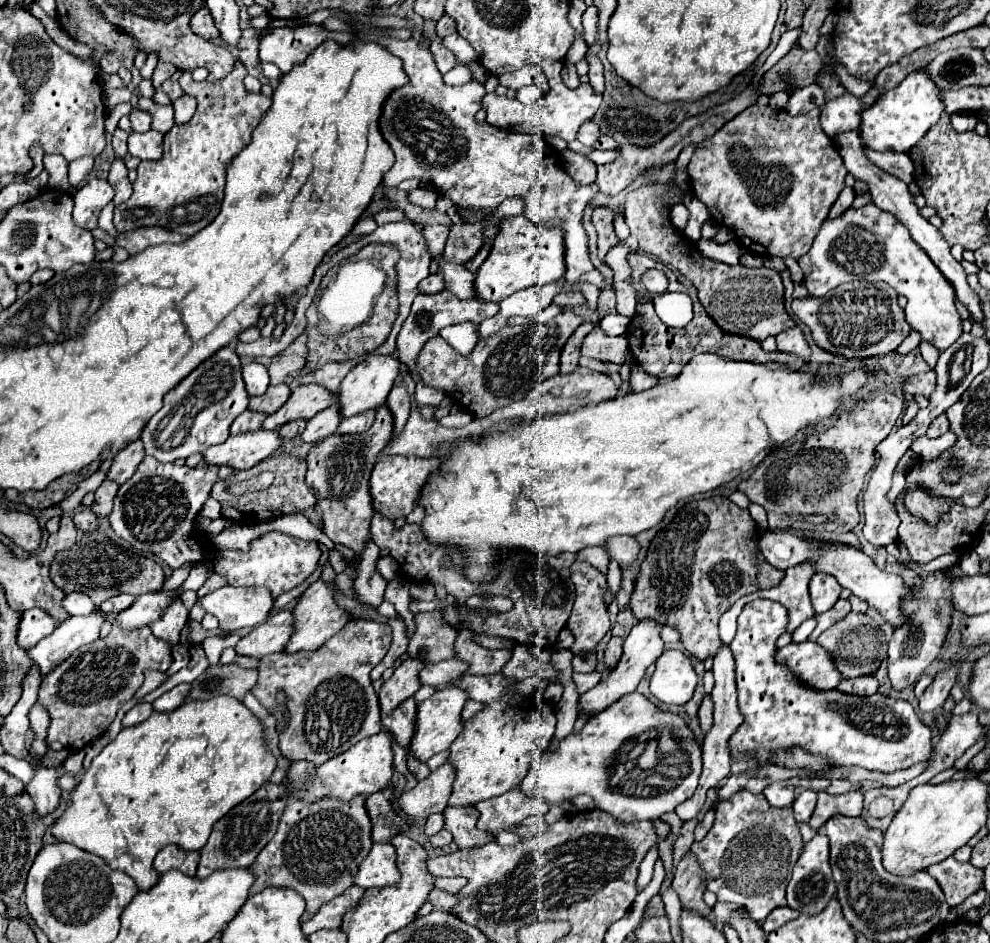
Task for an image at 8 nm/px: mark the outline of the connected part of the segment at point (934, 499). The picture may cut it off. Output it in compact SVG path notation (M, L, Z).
M917 486L905 492L905 508L909 514L921 518L923 522L929 522L931 526L941 522L941 514L945 514L945 510L949 510L953 504L957 504L957 498L931 496L927 490L917 490Z

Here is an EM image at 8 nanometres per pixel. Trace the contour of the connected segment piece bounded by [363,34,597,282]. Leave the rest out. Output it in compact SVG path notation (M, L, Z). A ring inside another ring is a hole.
M363 34L363 38L371 38L387 46L403 60L403 68L409 74L409 84L395 90L387 98L379 122L385 140L397 156L393 168L383 176L383 184L395 188L407 178L425 180L449 196L457 206L479 208L479 216L471 218L471 222L487 218L505 198L521 196L527 202L525 216L537 226L563 226L567 248L565 280L577 282L585 272L595 270L591 262L589 240L581 226L581 214L585 204L597 192L597 186L575 184L571 176L561 170L555 152L553 156L543 156L543 152L537 150L535 138L531 134L517 134L491 124L479 124L473 116L481 108L481 100L487 94L485 86L481 82L447 86L431 50L419 48L413 38L393 40L371 34Z

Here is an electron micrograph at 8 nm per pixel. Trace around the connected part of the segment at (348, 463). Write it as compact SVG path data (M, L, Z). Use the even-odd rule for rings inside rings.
M381 406L373 426L365 434L333 434L315 444L305 462L307 486L317 494L317 512L323 516L323 532L337 544L361 552L369 540L369 524L373 518L373 496L369 494L369 474L379 452L393 436L393 416L387 406Z

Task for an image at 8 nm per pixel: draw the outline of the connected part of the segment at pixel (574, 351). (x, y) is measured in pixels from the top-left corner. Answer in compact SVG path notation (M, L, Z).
M585 322L581 324L565 342L563 350L561 350L561 374L569 374L577 368L577 360L579 360L579 348L581 348L581 342L585 338L587 332L591 332L591 328L595 326L597 322Z

